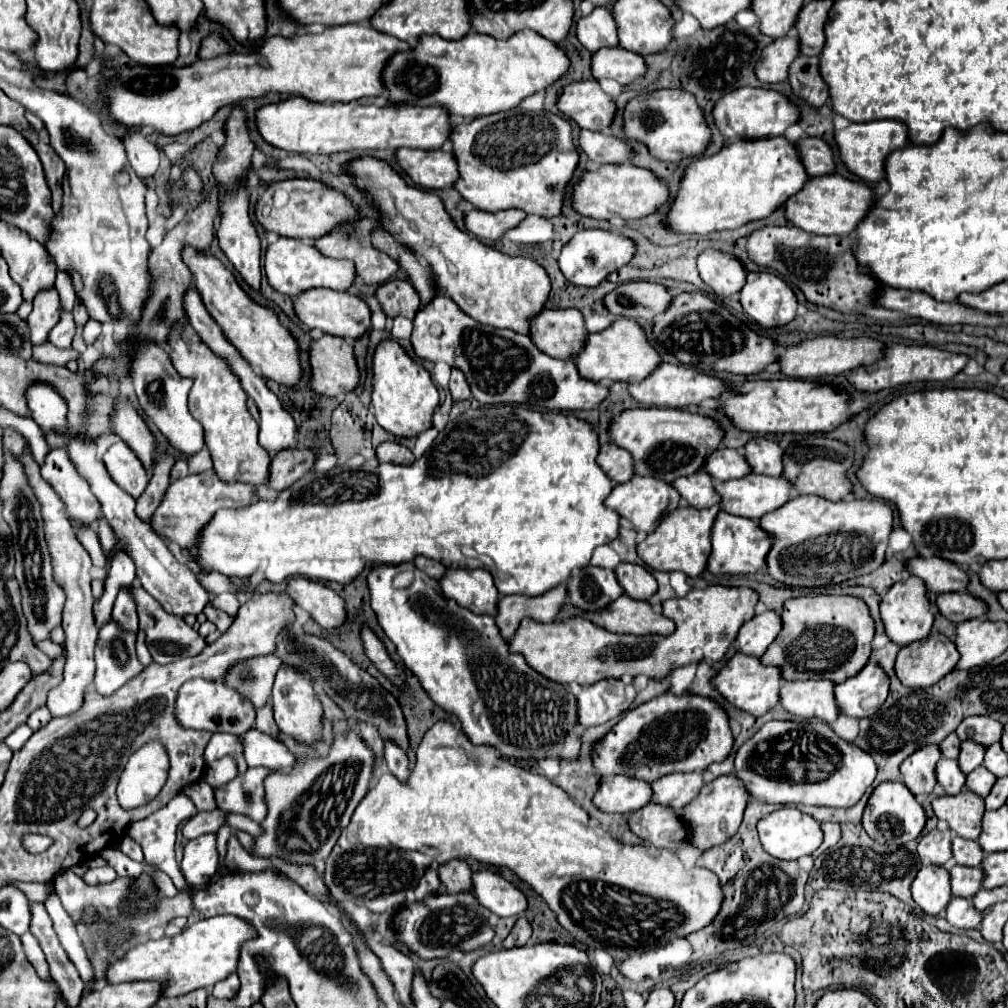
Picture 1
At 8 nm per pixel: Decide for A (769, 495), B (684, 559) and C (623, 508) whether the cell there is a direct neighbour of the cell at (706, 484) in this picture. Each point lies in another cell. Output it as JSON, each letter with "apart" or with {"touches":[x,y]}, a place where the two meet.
{"A":{"touches":[718,493]},"B":{"touches":[701,508]},"C":{"touches":[678,492]}}

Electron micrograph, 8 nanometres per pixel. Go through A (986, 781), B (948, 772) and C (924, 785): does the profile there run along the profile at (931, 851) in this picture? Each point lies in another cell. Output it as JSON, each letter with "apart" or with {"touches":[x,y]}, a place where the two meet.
{"A":"apart","B":"apart","C":"apart"}

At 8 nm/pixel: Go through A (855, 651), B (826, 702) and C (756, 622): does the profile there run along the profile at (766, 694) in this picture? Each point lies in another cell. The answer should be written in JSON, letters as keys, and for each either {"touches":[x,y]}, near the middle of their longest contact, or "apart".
{"A":{"touches":[774,665]},"B":{"touches":[779,693]},"C":{"touches":[749,653]}}

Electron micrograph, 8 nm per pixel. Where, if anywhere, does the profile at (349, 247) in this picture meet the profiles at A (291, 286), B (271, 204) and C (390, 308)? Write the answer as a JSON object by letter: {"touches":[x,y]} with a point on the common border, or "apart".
{"A":{"touches":[337,259]},"B":{"touches":[337,227]},"C":{"touches":[384,282]}}

